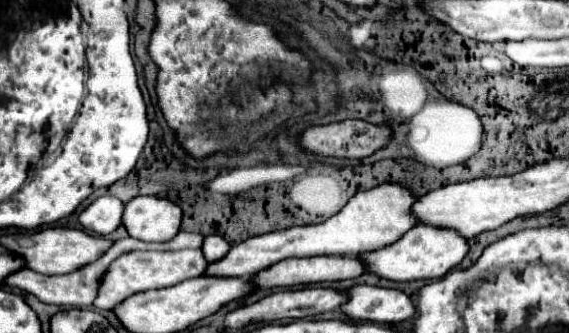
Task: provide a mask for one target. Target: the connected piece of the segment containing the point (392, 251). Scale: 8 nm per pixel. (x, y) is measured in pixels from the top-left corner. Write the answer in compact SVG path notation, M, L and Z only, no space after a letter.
M418 224L408 234L404 234L400 242L394 242L392 246L380 248L370 254L362 254L360 258L366 266L366 272L374 272L382 278L396 280L396 282L410 282L410 280L442 278L446 272L450 272L464 260L468 250L470 250L470 244L458 230Z

